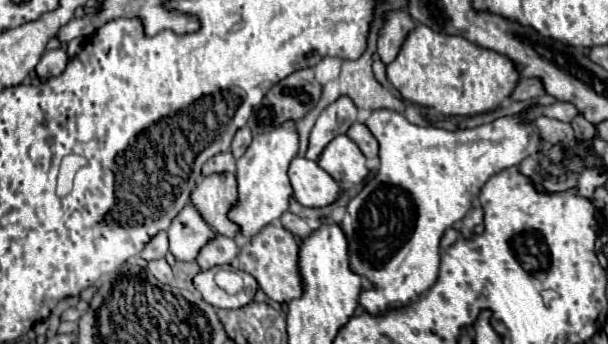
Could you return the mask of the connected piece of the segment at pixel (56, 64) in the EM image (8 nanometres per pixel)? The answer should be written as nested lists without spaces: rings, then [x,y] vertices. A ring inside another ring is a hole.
[[[50,50],[50,52],[44,52],[38,66],[36,66],[36,72],[40,78],[50,78],[50,76],[60,76],[64,70],[66,70],[66,64],[68,64],[68,56],[64,50]]]

